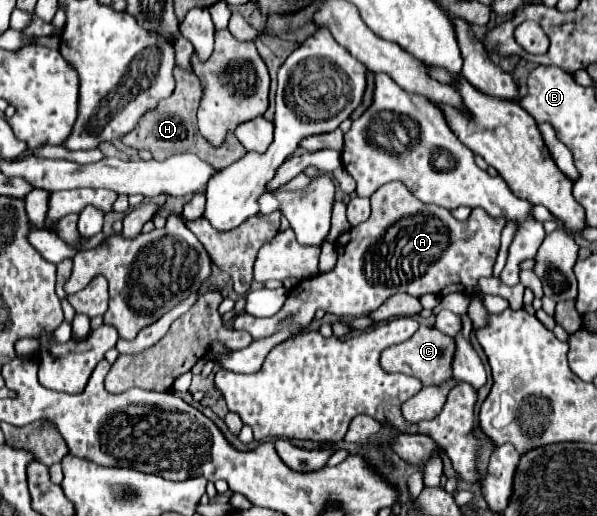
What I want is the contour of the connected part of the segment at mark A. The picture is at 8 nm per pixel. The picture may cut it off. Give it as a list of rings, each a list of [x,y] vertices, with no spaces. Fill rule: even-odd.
[[[399,181],[387,183],[371,195],[371,217],[357,227],[351,227],[347,231],[347,235],[337,239],[339,257],[337,257],[337,265],[333,271],[303,279],[293,291],[289,291],[285,305],[273,317],[259,319],[249,313],[241,313],[241,315],[233,317],[233,327],[251,333],[253,339],[263,339],[263,337],[269,337],[269,335],[281,331],[283,327],[287,327],[287,323],[309,325],[311,319],[315,317],[317,309],[323,309],[337,317],[365,317],[365,315],[373,313],[377,307],[381,307],[383,301],[387,301],[387,297],[401,293],[401,291],[409,293],[413,297],[421,297],[425,293],[433,293],[437,297],[445,297],[455,291],[465,293],[471,297],[469,319],[473,321],[473,327],[475,329],[483,327],[487,323],[487,311],[481,303],[483,293],[477,289],[477,279],[491,277],[493,263],[495,263],[495,257],[497,257],[499,245],[501,245],[503,227],[505,227],[505,219],[495,219],[479,207],[475,207],[471,211],[467,221],[459,221],[451,215],[451,211],[447,211],[439,205],[427,205],[427,203],[415,199],[403,183],[399,183]]]

